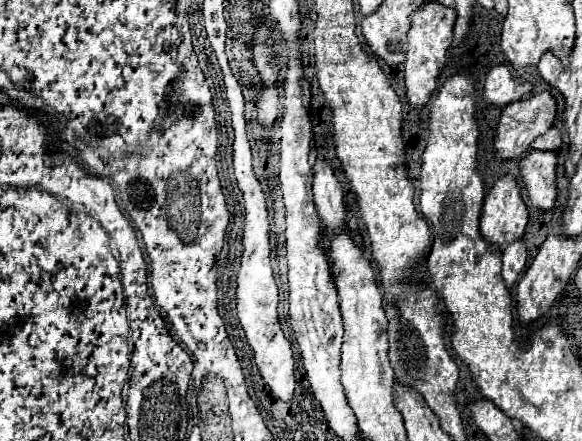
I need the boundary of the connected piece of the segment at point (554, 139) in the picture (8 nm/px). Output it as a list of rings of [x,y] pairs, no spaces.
[[[550,127],[544,135],[540,135],[534,143],[532,149],[534,151],[558,151],[562,145],[562,135],[556,127]]]

